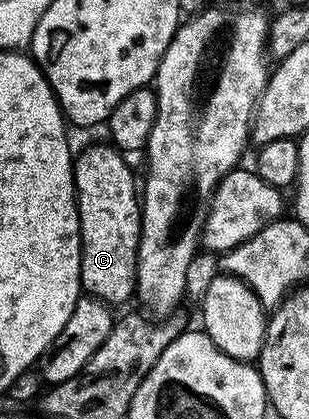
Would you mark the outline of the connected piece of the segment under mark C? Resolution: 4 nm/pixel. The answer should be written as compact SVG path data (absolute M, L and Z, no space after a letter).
M114 144L91 145L78 150L73 161L75 206L79 212L81 271L79 283L86 296L112 307L135 297L135 272L139 266L139 240L143 234L141 189L124 154Z

